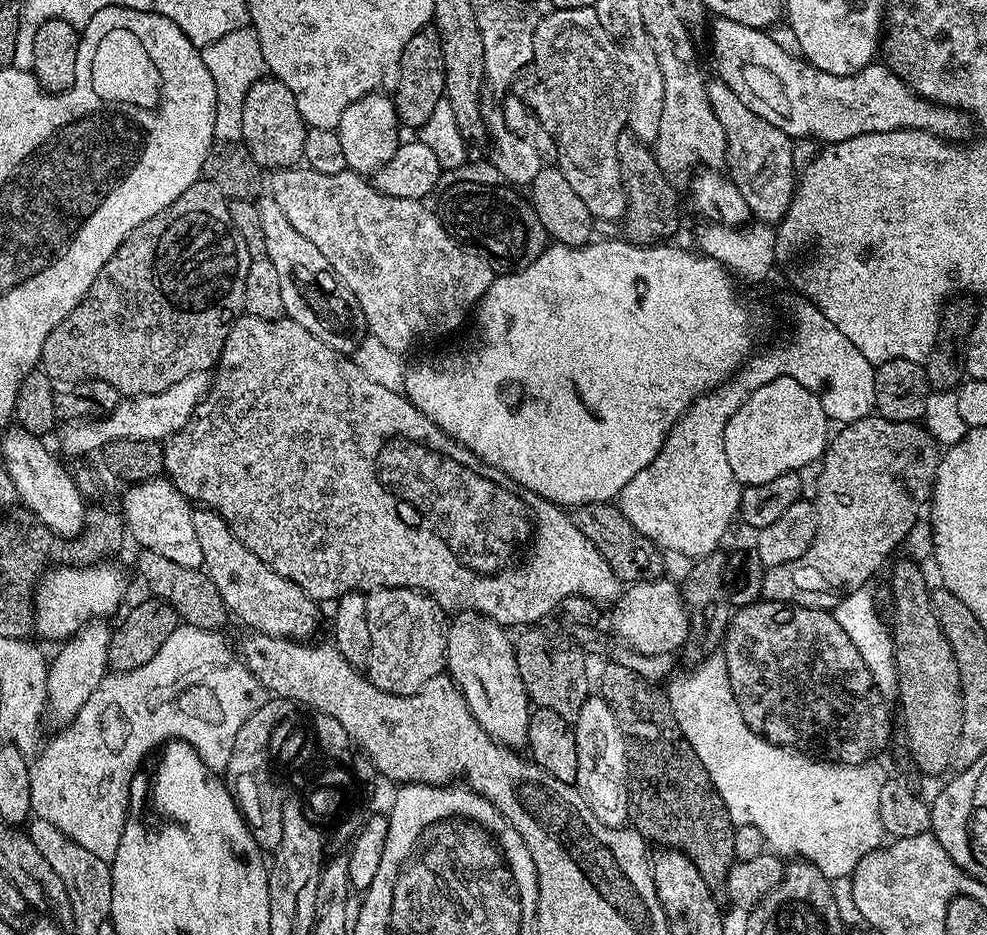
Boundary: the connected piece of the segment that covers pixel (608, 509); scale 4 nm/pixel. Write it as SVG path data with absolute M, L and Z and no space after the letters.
M615 503L583 504L575 508L571 518L574 526L578 526L578 530L582 530L582 534L586 534L590 542L594 542L602 558L606 558L610 570L614 570L614 574L625 585L659 580L665 575L665 553L657 548L656 543L650 538L634 530L634 526L620 513Z

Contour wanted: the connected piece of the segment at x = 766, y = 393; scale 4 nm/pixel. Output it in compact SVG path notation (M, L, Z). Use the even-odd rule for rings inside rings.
M789 376L774 378L774 382L758 386L734 410L734 418L726 422L724 445L730 470L734 470L734 478L742 486L774 482L774 478L787 472L800 472L823 457L830 439L828 427L830 421L817 393Z

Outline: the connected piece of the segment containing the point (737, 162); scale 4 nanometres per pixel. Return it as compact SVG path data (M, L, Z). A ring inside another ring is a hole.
M719 78L707 81L708 97L714 114L718 114L718 122L722 122L724 133L728 139L726 172L738 186L738 194L746 198L746 206L752 211L759 223L779 225L784 219L786 210L792 201L792 193L798 182L798 163L793 152L793 137L787 136L778 126L770 126L766 118L758 118L730 86L726 86Z

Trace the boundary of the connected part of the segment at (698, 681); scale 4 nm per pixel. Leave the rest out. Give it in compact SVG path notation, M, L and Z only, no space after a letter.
M713 651L689 668L692 668L689 672L674 677L666 684L670 710L680 729L692 728L690 743L698 759L705 762L724 760L722 795L733 825L758 826L764 835L765 845L773 853L784 858L809 860L818 866L818 870L822 870L827 880L851 877L858 862L866 854L881 847L886 836L878 804L881 801L882 786L892 778L890 774L894 768L894 758L891 751L879 752L862 764L841 764L827 759L811 760L803 751L785 748L783 744L772 744L754 734L750 726L746 726L742 710L738 710L738 702L732 693L723 651Z

